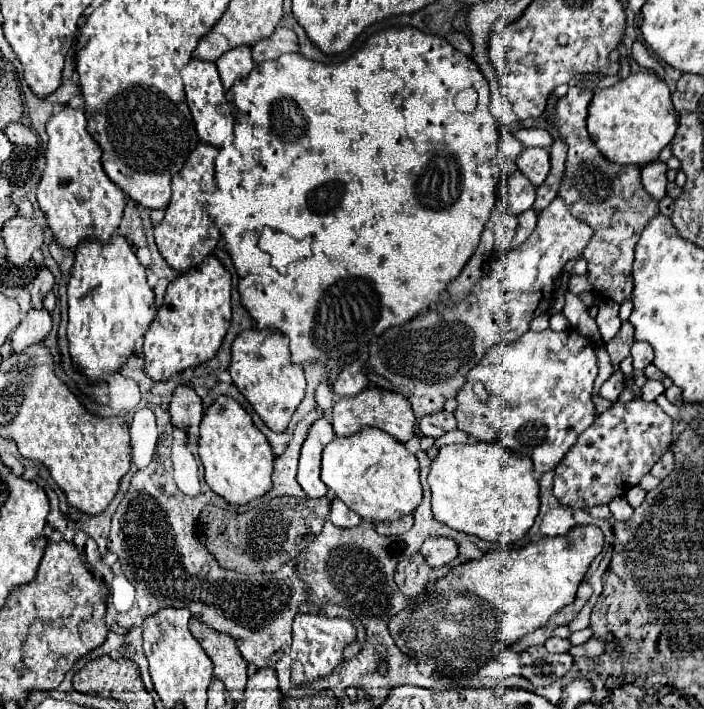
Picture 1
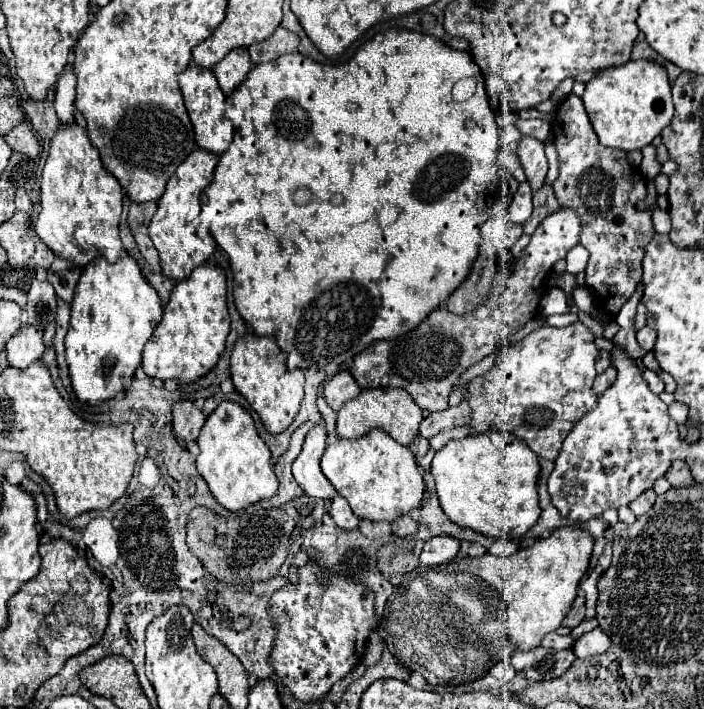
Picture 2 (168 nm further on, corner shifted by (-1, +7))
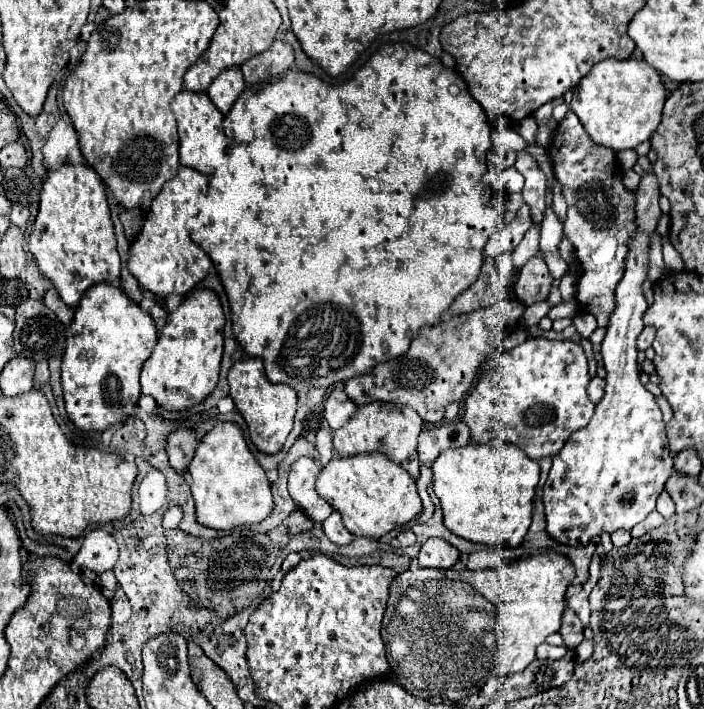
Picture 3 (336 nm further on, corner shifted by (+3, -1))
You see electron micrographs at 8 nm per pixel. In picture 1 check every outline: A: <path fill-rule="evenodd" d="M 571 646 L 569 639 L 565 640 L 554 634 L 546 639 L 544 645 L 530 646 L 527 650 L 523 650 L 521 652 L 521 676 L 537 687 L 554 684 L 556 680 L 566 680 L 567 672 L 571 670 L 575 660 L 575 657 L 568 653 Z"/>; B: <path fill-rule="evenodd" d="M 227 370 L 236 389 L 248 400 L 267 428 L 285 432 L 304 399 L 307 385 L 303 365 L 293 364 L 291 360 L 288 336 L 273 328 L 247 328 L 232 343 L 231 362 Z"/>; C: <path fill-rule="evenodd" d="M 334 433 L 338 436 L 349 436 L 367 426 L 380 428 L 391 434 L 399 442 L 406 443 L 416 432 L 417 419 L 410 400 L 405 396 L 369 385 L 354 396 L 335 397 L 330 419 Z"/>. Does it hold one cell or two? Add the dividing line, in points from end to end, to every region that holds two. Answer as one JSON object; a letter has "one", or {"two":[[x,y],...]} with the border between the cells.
{"A":{"two":[[542,645],[551,652],[565,651],[567,653]]},"B":"one","C":"one"}

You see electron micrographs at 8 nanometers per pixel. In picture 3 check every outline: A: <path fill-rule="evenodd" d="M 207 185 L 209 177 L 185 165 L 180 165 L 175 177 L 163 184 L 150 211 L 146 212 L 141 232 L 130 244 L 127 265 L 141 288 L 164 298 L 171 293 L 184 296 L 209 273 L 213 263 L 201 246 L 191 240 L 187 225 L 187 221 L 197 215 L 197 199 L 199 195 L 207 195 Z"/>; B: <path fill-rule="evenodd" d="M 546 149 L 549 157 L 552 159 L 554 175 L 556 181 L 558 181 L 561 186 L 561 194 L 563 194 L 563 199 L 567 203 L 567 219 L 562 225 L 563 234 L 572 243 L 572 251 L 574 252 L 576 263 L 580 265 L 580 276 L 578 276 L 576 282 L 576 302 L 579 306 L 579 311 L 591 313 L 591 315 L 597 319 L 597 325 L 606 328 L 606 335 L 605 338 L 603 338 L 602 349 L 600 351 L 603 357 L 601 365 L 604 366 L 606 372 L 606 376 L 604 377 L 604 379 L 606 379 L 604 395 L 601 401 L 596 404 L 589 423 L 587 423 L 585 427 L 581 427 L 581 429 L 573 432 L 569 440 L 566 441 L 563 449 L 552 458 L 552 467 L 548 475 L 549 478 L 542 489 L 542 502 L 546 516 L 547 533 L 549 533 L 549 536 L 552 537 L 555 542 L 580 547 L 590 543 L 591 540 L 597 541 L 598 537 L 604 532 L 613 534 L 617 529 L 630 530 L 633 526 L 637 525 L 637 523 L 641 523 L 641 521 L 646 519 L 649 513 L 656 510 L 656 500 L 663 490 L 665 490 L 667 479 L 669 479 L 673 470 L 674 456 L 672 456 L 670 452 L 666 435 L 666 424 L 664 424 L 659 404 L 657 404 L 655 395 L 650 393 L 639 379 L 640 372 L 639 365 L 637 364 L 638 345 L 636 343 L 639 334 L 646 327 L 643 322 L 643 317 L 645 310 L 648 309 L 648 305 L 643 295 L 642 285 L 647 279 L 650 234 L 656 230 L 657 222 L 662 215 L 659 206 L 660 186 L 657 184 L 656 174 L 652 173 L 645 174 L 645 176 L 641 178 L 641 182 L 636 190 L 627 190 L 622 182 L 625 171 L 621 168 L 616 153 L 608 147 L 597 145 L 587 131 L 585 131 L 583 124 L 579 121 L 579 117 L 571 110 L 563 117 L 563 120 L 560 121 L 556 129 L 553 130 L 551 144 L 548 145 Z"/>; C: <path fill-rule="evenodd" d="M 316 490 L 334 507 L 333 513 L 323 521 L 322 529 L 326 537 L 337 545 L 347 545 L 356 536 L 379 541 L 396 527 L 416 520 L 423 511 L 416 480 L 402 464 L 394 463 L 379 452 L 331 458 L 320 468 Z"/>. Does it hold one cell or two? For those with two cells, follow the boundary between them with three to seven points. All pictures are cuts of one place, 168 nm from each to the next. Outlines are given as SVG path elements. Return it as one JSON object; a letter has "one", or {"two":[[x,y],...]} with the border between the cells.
{"A":"one","B":{"two":[[636,190],[637,231],[628,241],[624,272],[613,291],[615,304],[605,327]]},"C":{"two":[[334,510],[340,514],[344,526],[355,536]]}}

